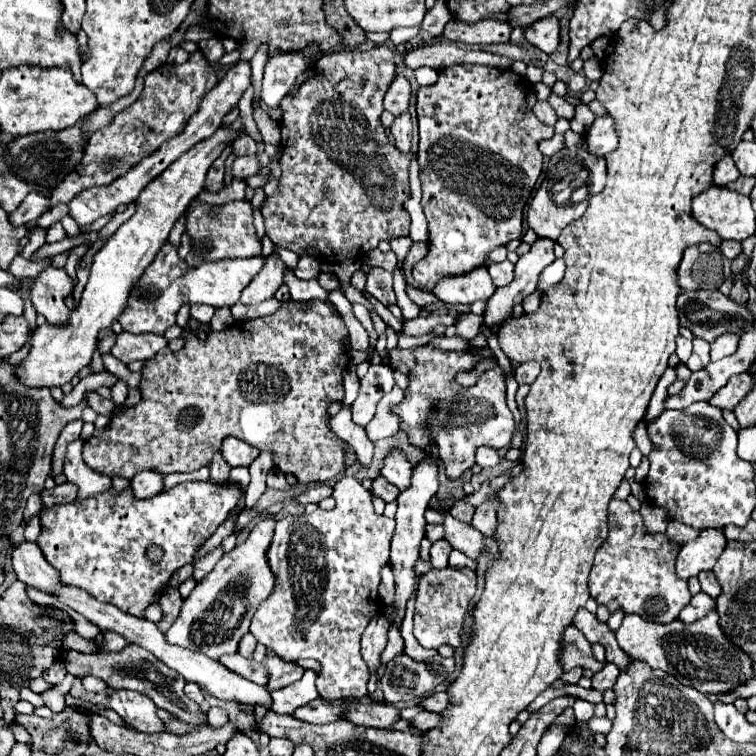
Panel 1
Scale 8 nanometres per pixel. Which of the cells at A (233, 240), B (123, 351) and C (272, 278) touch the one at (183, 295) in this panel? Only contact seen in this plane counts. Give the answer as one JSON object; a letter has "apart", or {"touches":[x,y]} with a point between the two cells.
{"A":{"touches":[231,258]},"B":{"touches":[143,332]},"C":{"touches":[252,279]}}

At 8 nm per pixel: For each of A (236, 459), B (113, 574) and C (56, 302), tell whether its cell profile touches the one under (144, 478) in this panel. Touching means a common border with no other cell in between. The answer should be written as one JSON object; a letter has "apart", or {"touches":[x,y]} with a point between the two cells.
{"A":"apart","B":{"touches":[143,498]},"C":"apart"}

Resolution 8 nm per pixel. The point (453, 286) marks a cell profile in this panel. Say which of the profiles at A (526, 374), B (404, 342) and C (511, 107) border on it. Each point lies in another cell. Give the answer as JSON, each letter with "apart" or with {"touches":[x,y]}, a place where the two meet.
{"A":"apart","B":"apart","C":{"touches":[456,276]}}

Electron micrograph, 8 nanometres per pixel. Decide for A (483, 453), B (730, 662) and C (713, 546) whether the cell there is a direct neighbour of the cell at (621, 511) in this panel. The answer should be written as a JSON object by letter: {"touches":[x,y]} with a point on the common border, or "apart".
{"A":"apart","B":{"touches":[650,619]},"C":{"touches":[675,566]}}

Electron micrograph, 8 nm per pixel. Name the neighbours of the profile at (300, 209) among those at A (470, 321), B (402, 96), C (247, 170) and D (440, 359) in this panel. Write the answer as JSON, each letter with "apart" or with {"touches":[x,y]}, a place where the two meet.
{"A":"apart","B":{"touches":[386,92]},"C":"apart","D":"apart"}

